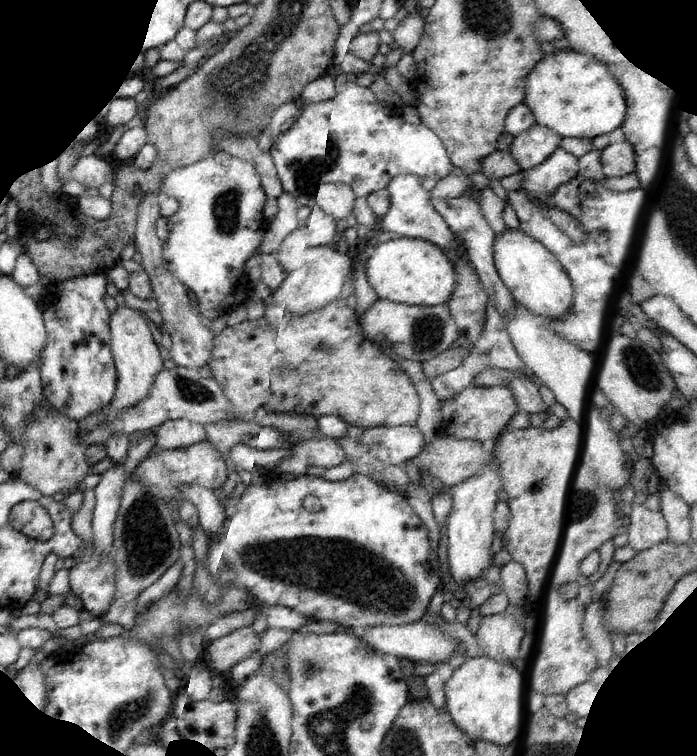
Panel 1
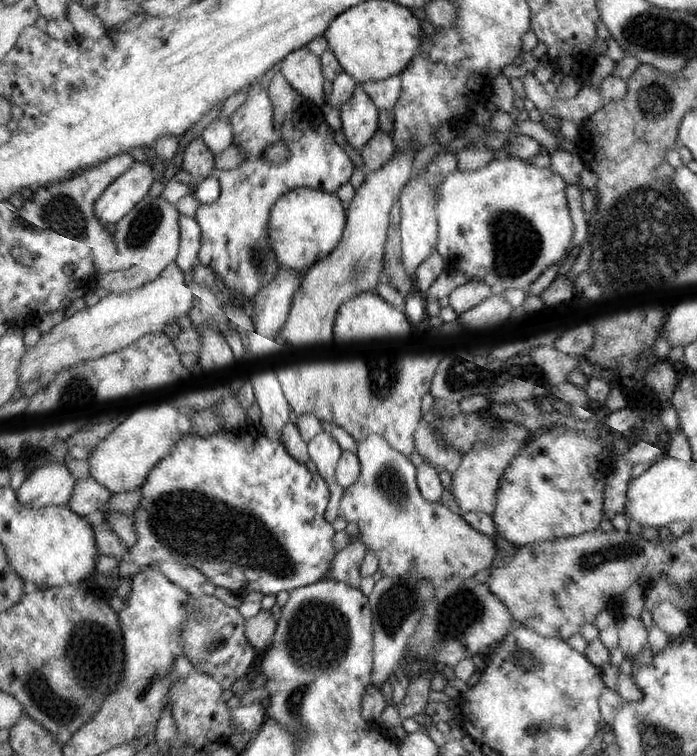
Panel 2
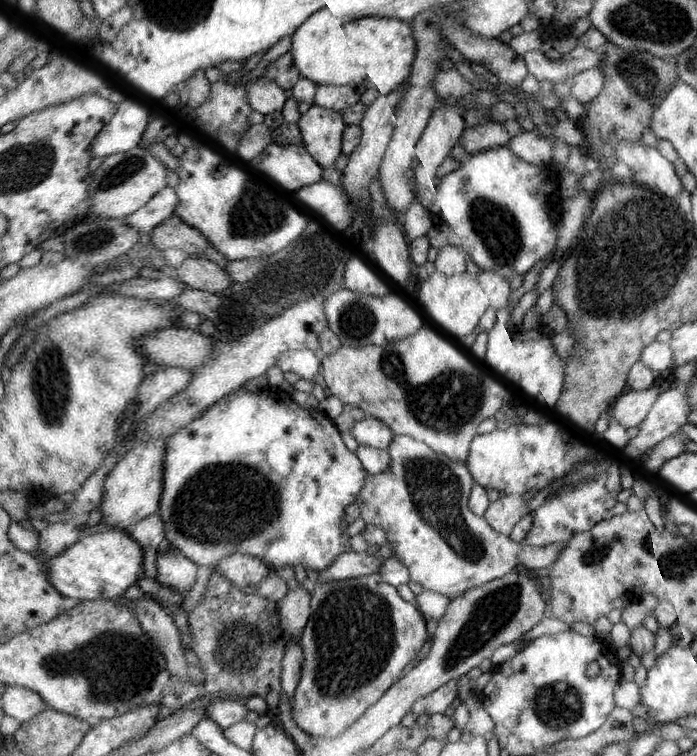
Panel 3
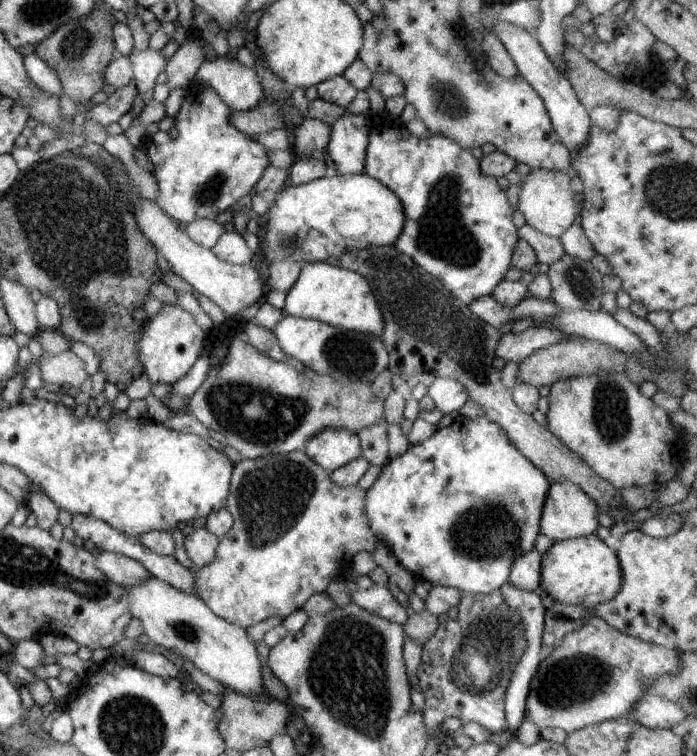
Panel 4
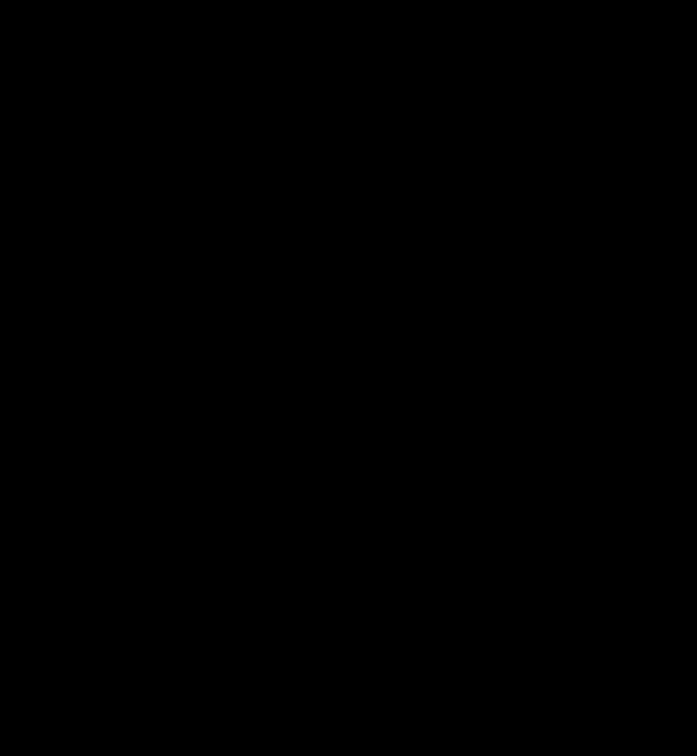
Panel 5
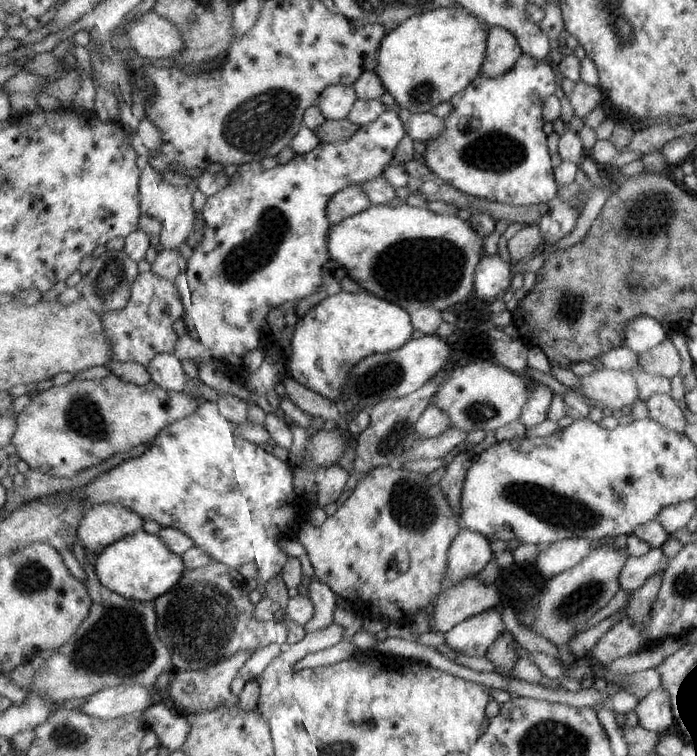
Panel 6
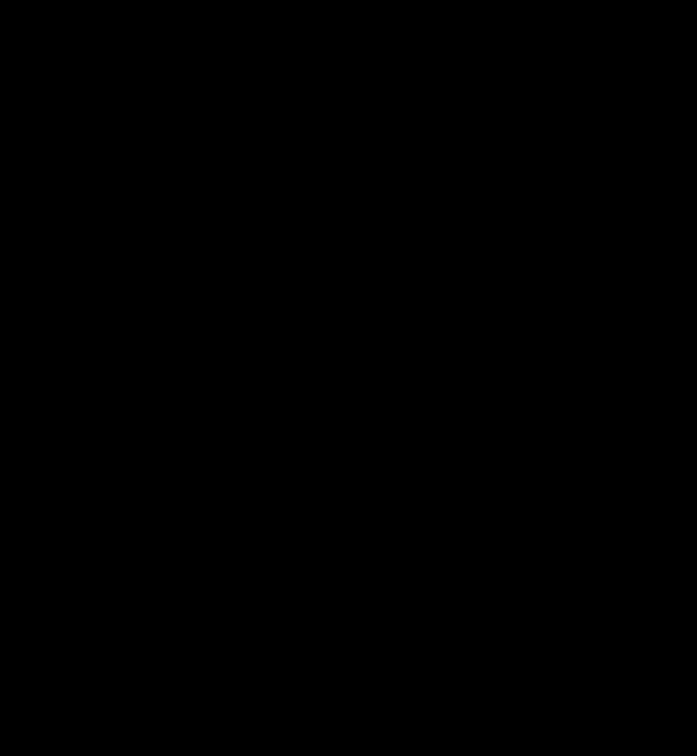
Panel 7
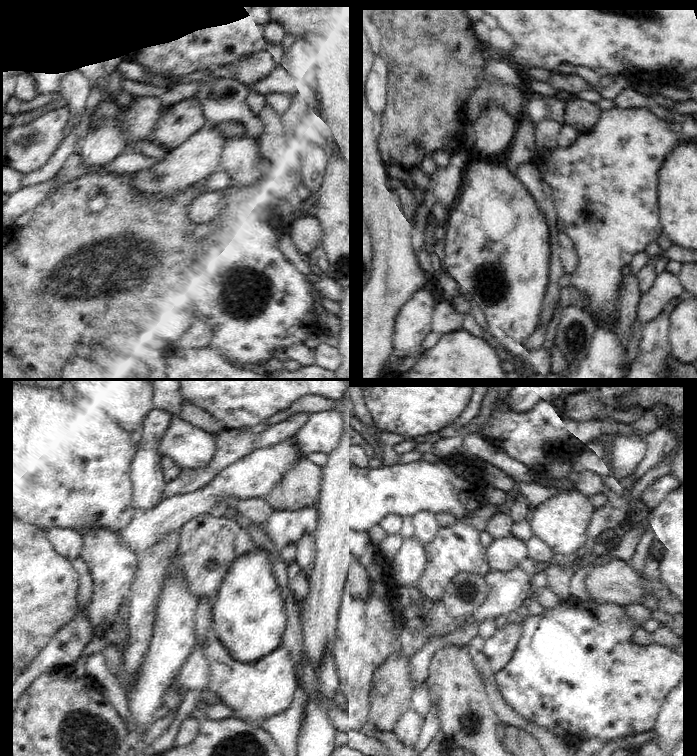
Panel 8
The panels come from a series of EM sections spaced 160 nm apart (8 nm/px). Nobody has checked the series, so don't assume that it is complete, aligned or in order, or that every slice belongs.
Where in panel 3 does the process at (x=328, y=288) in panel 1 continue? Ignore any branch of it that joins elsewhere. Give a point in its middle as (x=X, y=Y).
(x=444, y=306)

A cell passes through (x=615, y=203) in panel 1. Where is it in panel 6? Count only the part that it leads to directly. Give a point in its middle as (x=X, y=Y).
(x=260, y=245)

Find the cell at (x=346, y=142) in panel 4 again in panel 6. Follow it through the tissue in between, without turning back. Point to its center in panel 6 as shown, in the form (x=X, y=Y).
(x=348, y=201)

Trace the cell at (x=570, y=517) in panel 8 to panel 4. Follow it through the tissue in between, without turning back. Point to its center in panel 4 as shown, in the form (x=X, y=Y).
(x=548, y=200)

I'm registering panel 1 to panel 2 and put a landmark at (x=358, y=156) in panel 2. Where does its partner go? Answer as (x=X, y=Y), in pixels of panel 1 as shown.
(x=506, y=178)

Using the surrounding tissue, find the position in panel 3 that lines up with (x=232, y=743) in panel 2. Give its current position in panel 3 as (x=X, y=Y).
(x=266, y=755)

